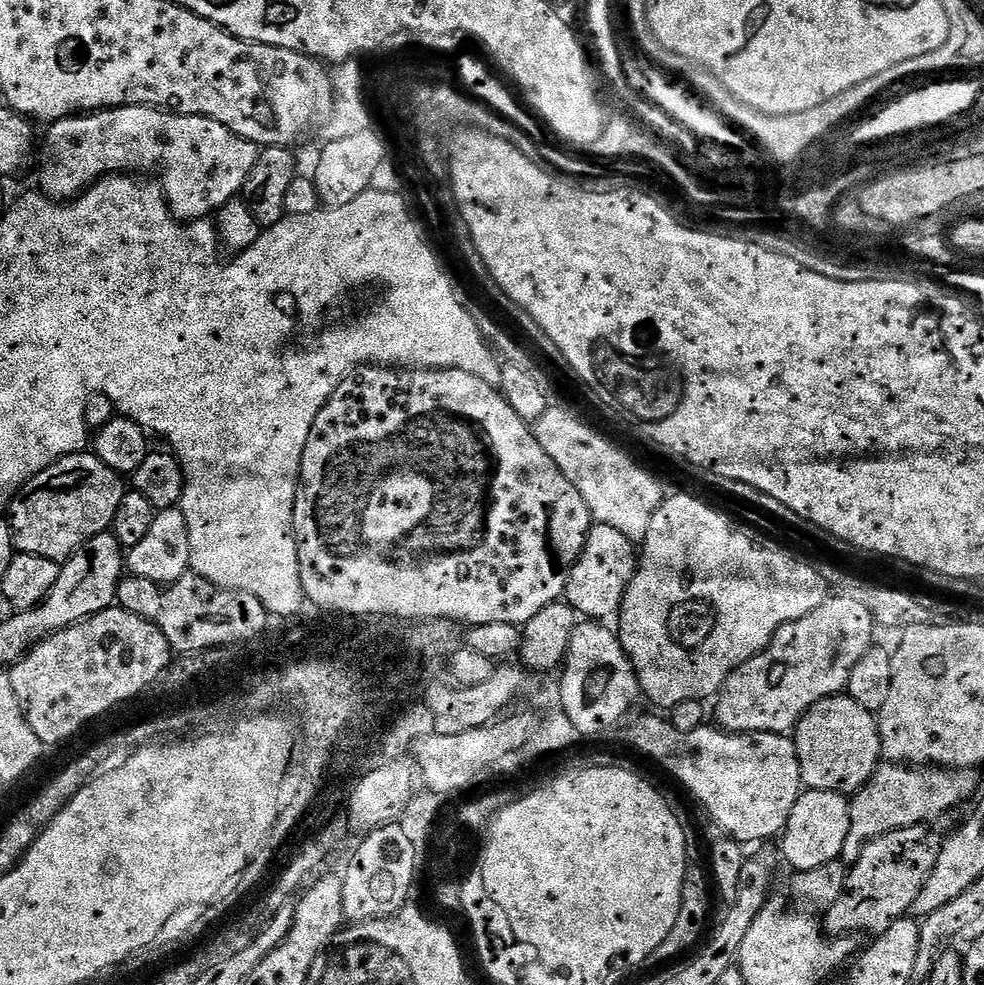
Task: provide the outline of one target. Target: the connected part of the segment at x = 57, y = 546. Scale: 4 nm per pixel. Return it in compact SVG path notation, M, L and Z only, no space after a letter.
M85 450L76 452L72 456L62 457L58 463L52 464L46 470L42 470L30 482L26 482L23 488L17 492L15 498L6 509L6 519L12 528L12 547L16 552L25 552L26 554L38 554L38 558L50 558L51 560L59 560L61 562L69 560L79 548L84 545L90 538L94 538L98 534L109 531L114 522L114 514L118 514L118 505L122 503L122 498L126 491L126 484L122 481L121 473L110 470L110 466L106 466L106 462L102 462L91 451Z

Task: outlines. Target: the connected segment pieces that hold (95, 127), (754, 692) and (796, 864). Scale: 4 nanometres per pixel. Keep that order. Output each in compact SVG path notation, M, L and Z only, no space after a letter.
M110 108L91 114L68 116L64 120L53 120L47 128L48 133L45 136L43 133L42 147L38 152L38 188L44 195L52 200L67 202L75 200L89 184L95 184L109 174L158 174L168 208L181 222L211 217L222 205L230 202L230 198L241 195L258 155L257 145L234 134L222 126L222 122L201 116L179 116L176 112L163 108Z
M832 594L824 599L822 606L806 618L784 624L774 638L750 662L738 666L715 697L715 723L726 732L769 732L783 736L791 733L801 718L818 702L831 696L839 696L847 689L850 673L858 666L858 658L874 647L872 640L878 633L878 625L870 610L856 602L850 595Z
M813 788L801 791L778 840L778 852L783 863L785 860L792 870L805 872L815 870L817 866L826 866L826 862L841 859L842 846L846 846L846 834L850 834L851 809L849 797L843 792Z

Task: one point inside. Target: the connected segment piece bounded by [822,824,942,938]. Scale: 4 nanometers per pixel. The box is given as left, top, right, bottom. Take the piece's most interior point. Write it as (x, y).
(882, 884)

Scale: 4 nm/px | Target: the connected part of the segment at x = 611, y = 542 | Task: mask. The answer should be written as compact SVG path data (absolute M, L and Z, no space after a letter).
M593 523L592 528L588 531L586 542L582 546L580 557L574 562L568 575L568 584L564 588L563 599L570 605L573 612L581 617L592 622L608 622L611 616L613 619L620 611L626 590L636 573L637 563L637 545L630 538L626 538L626 534L622 534L622 530L614 530L614 526Z

